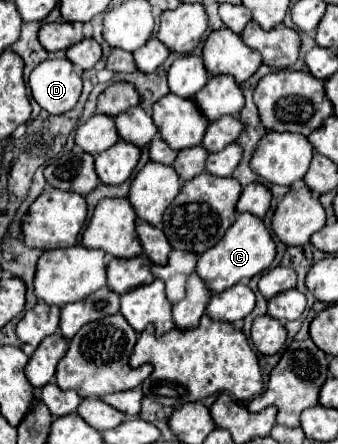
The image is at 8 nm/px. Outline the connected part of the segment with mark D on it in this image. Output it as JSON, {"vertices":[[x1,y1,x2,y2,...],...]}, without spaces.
{"vertices":[[46,60,38,64,30,78,34,100,48,114,64,114,72,110,82,94,82,78,74,72,70,60]]}

